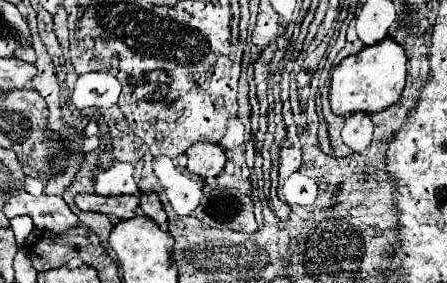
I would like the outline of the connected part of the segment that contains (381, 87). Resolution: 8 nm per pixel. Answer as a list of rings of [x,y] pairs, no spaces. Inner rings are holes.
[[[391,36],[373,46],[365,46],[361,52],[341,60],[341,64],[333,70],[329,90],[331,110],[339,116],[349,116],[353,112],[385,110],[387,106],[399,100],[405,86],[405,74],[407,74],[405,50]]]

